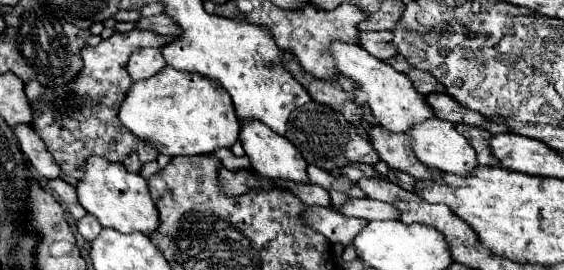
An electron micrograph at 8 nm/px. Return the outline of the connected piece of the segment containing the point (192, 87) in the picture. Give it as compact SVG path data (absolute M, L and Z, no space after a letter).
M169 65L159 75L133 83L119 109L119 121L167 157L209 155L217 149L231 149L241 131L231 97L219 83L197 73L181 73Z

